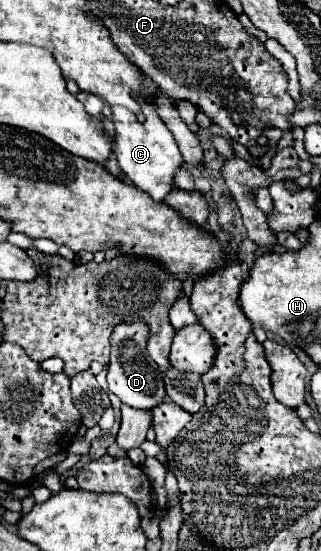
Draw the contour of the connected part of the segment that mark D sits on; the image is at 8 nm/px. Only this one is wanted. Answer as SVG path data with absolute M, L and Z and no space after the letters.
M132 321L132 323L120 323L114 327L112 337L110 337L110 363L108 363L108 389L126 405L136 407L136 409L154 409L162 401L166 401L166 391L164 383L160 379L158 365L150 359L146 351L150 329L144 321Z

